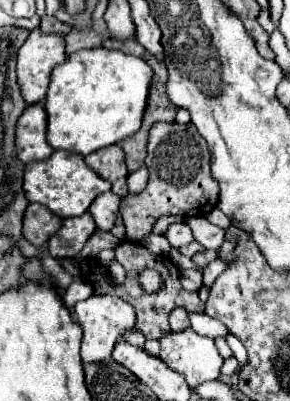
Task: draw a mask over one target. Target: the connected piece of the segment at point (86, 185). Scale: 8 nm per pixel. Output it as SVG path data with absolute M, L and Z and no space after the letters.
M54 151L48 159L28 163L24 167L24 185L22 185L30 203L46 205L54 215L66 219L76 217L88 211L90 203L104 191L110 191L110 183L100 179L78 153Z

